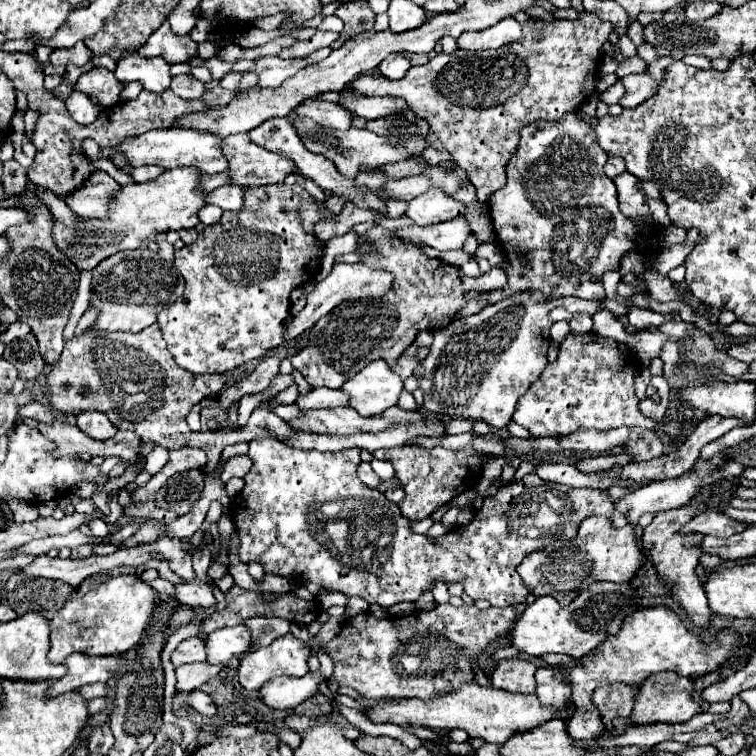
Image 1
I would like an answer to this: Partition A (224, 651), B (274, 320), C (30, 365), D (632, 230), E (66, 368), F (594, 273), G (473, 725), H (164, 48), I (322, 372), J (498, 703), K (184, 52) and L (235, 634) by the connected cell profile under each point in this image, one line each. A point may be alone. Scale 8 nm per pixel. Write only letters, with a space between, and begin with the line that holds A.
A L
B
C
D F
E
G J
H K
I

